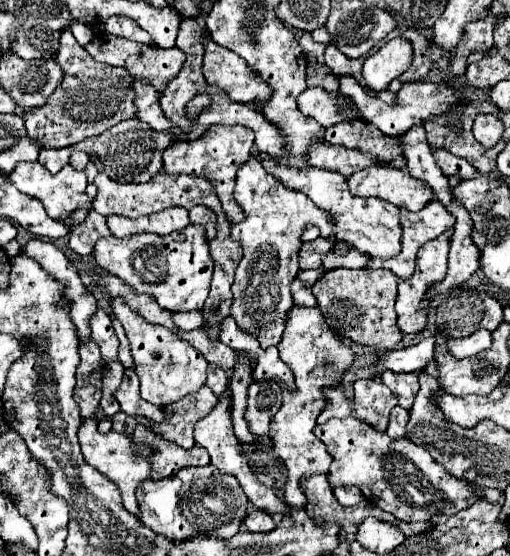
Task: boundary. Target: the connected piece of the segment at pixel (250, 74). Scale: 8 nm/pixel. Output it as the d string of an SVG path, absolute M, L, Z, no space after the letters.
M210 35L204 39L204 77L208 85L216 85L236 103L262 103L270 99L270 87L242 57L216 45Z

